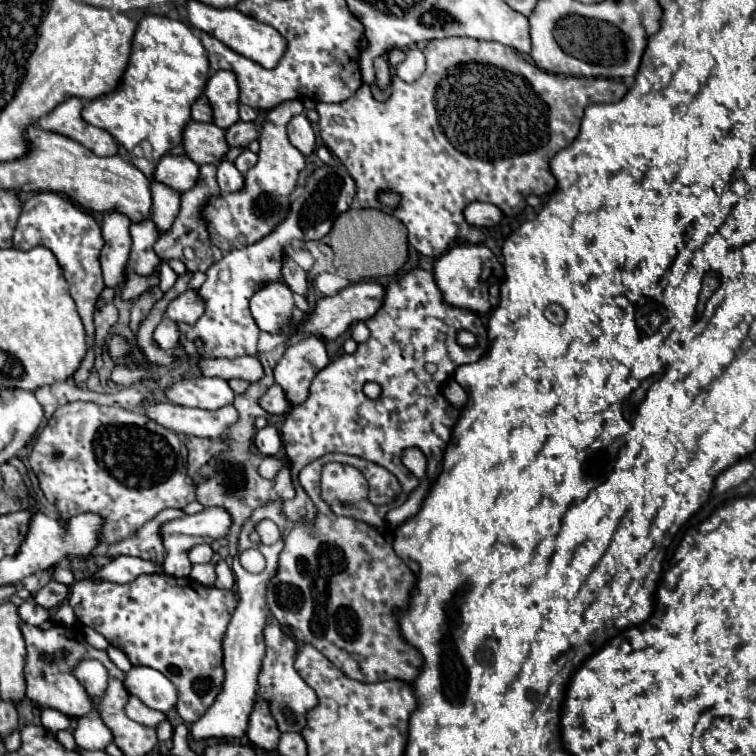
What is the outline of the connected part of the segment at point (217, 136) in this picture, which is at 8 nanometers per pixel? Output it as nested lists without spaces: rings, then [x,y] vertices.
[[[191,121],[183,131],[183,147],[185,153],[197,163],[219,163],[225,159],[229,145],[225,141],[225,129],[213,123],[197,123]]]

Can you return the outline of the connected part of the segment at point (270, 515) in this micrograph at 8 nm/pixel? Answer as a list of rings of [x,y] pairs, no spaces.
[[[273,499],[271,503],[267,503],[267,507],[259,507],[259,511],[253,511],[253,515],[251,515],[253,525],[257,525],[257,523],[263,521],[263,519],[271,519],[271,521],[275,521],[279,527],[283,525],[283,529],[285,529],[287,521],[285,521],[285,517],[283,517],[281,501],[279,501],[279,499]]]

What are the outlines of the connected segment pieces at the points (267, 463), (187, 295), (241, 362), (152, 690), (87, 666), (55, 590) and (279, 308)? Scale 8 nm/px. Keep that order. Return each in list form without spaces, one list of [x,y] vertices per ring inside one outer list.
[[[263,457],[263,461],[259,463],[259,473],[265,477],[265,479],[275,479],[277,473],[281,471],[281,467],[287,465],[287,459],[277,459],[277,457]]]
[[[187,290],[183,295],[172,300],[167,307],[167,317],[171,321],[183,321],[193,325],[199,315],[203,315],[203,301],[199,297],[198,290]]]
[[[235,357],[235,359],[201,359],[201,373],[205,377],[243,379],[247,383],[257,383],[263,379],[265,371],[257,357]]]
[[[133,667],[125,677],[125,687],[147,707],[161,713],[167,713],[177,703],[175,685],[163,673],[151,667]]]
[[[87,659],[87,661],[81,661],[75,669],[75,677],[79,679],[79,683],[85,687],[87,695],[91,699],[99,699],[103,697],[105,689],[107,689],[107,669],[99,663],[99,661],[93,661],[93,659]]]
[[[49,581],[43,589],[37,591],[37,595],[33,597],[33,601],[35,601],[37,605],[41,605],[43,609],[51,611],[51,609],[55,609],[57,605],[61,605],[61,603],[67,599],[67,595],[69,595],[69,587],[67,587],[67,585],[57,583],[57,581]]]
[[[269,283],[251,299],[251,313],[261,331],[271,335],[289,335],[295,311],[293,293],[285,283]]]

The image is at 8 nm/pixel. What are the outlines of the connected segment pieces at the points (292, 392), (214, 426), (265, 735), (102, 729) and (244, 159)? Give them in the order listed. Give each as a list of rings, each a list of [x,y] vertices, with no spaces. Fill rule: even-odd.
[[[315,335],[303,337],[299,343],[287,347],[283,359],[275,367],[275,381],[283,387],[291,405],[299,405],[309,395],[309,385],[313,377],[327,367],[329,357],[325,351],[325,339],[315,339]]]
[[[157,403],[157,405],[147,405],[145,413],[163,427],[181,431],[185,435],[207,437],[207,439],[221,437],[227,431],[227,427],[231,427],[239,417],[233,405],[227,405],[217,411],[205,411],[205,409],[189,409],[173,403]]]
[[[255,703],[255,709],[249,719],[247,737],[255,749],[261,749],[267,753],[277,749],[281,733],[277,729],[277,723],[271,719],[271,715],[267,715],[267,707],[259,707],[259,703]]]
[[[91,711],[79,719],[79,725],[75,731],[75,743],[87,751],[105,749],[109,743],[113,743],[113,733],[103,723],[99,711]]]
[[[245,149],[237,159],[235,159],[235,167],[245,175],[247,173],[247,169],[251,169],[253,165],[257,163],[257,155],[255,153],[251,153],[249,149]]]

